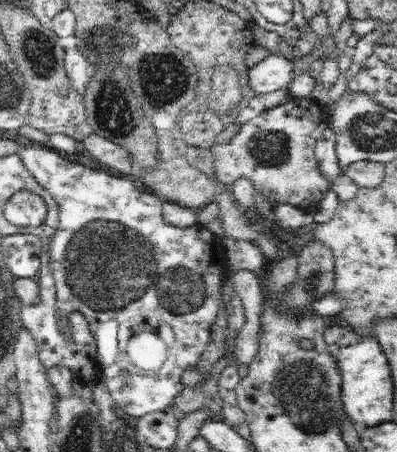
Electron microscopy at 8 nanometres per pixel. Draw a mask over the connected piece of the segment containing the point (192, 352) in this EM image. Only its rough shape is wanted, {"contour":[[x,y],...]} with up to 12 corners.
{"contour":[[19,146],[59,208],[58,327],[83,314],[120,413],[166,410],[210,342],[208,226]]}

